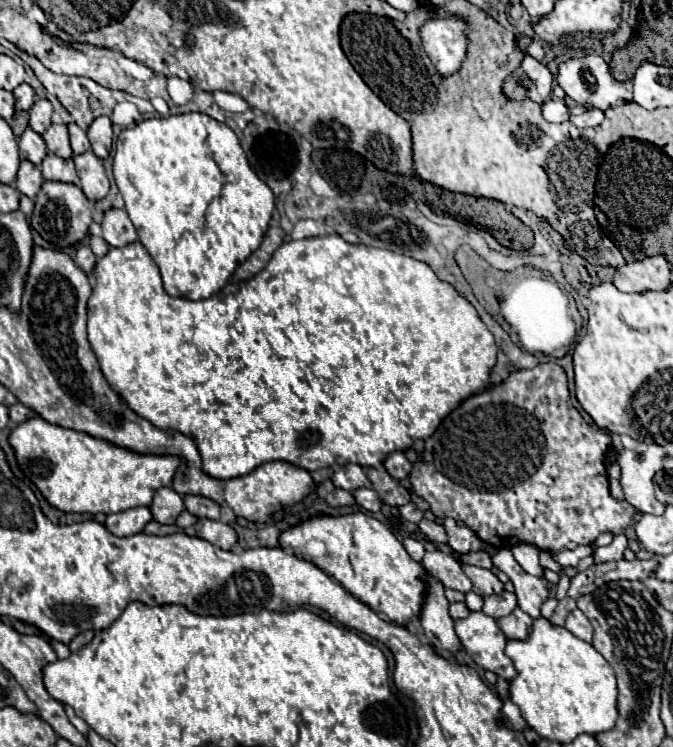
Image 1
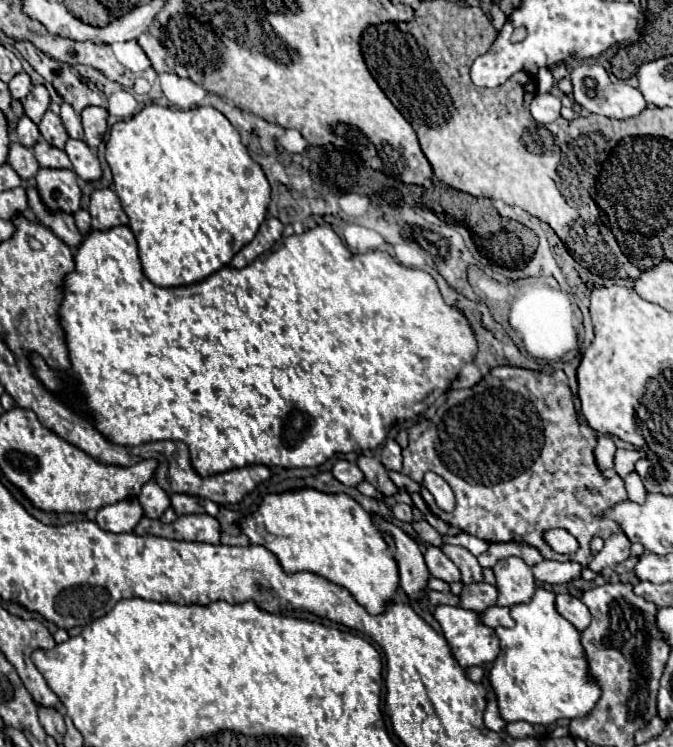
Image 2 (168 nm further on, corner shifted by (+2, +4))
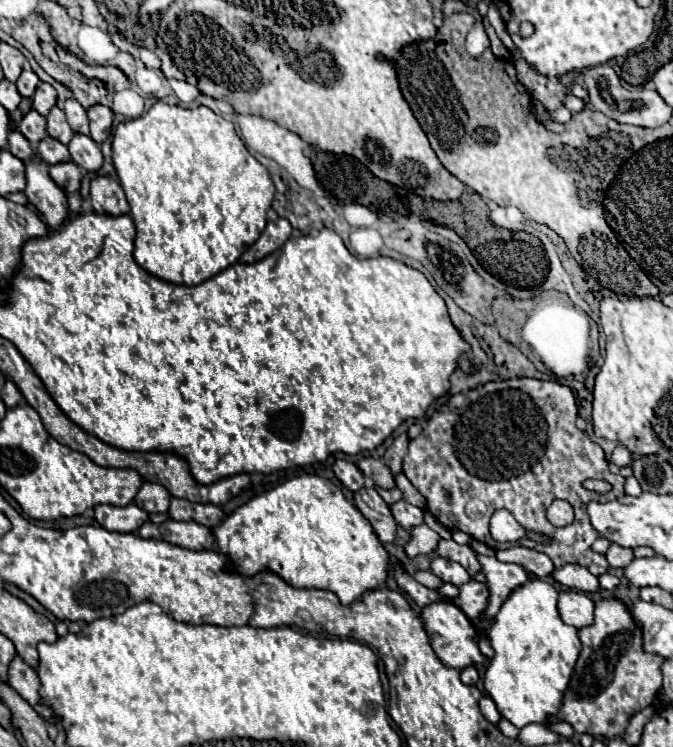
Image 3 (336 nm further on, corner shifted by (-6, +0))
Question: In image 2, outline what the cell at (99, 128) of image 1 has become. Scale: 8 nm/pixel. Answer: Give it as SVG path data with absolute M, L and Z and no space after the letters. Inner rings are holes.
M85 107L81 111L81 119L85 129L85 143L95 149L107 131L107 111L103 107Z

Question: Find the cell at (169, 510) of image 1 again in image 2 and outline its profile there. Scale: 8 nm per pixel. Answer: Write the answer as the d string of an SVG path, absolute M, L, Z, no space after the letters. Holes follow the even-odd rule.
M153 479L143 485L137 499L139 499L145 515L151 519L159 519L163 515L163 511L169 507L169 495Z

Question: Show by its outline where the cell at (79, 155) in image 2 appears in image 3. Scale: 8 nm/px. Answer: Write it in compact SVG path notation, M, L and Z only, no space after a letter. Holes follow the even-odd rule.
M77 133L69 143L69 153L71 153L71 159L89 173L97 173L103 165L101 147L87 135Z

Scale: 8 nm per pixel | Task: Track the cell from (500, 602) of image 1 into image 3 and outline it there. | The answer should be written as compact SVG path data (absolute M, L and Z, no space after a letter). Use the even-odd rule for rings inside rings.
M471 579L469 583L459 587L459 597L453 599L453 603L469 619L477 619L489 605L489 587L485 583L479 583L479 581Z

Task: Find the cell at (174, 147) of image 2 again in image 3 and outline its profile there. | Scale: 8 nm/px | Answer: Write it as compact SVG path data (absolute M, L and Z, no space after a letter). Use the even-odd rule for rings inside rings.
M157 101L143 117L119 123L113 132L112 161L137 227L135 261L147 273L175 285L199 285L221 273L251 247L267 223L275 187L267 169L247 151L231 121L209 107L183 109Z

